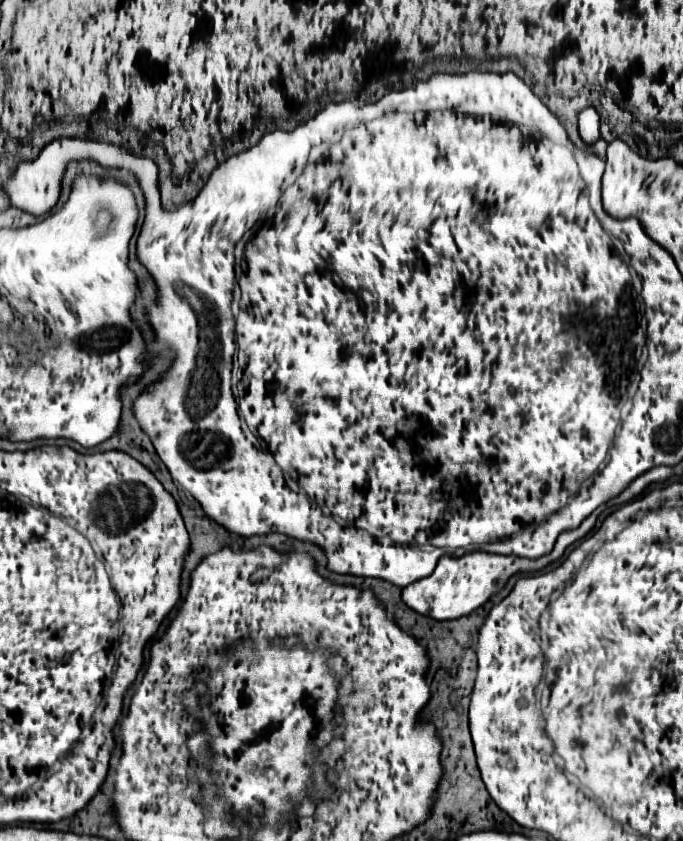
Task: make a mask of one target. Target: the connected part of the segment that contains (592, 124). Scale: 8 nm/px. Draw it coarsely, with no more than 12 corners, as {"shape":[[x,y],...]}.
{"shape":[[594,108],[580,112],[578,126],[584,144],[600,138],[600,120]]}

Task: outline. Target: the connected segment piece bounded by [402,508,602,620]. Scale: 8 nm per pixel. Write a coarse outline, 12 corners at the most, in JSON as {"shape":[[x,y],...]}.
{"shape":[[602,508],[538,560],[442,556],[402,588],[412,610],[454,620],[486,604],[514,574],[536,572],[584,538]]}

